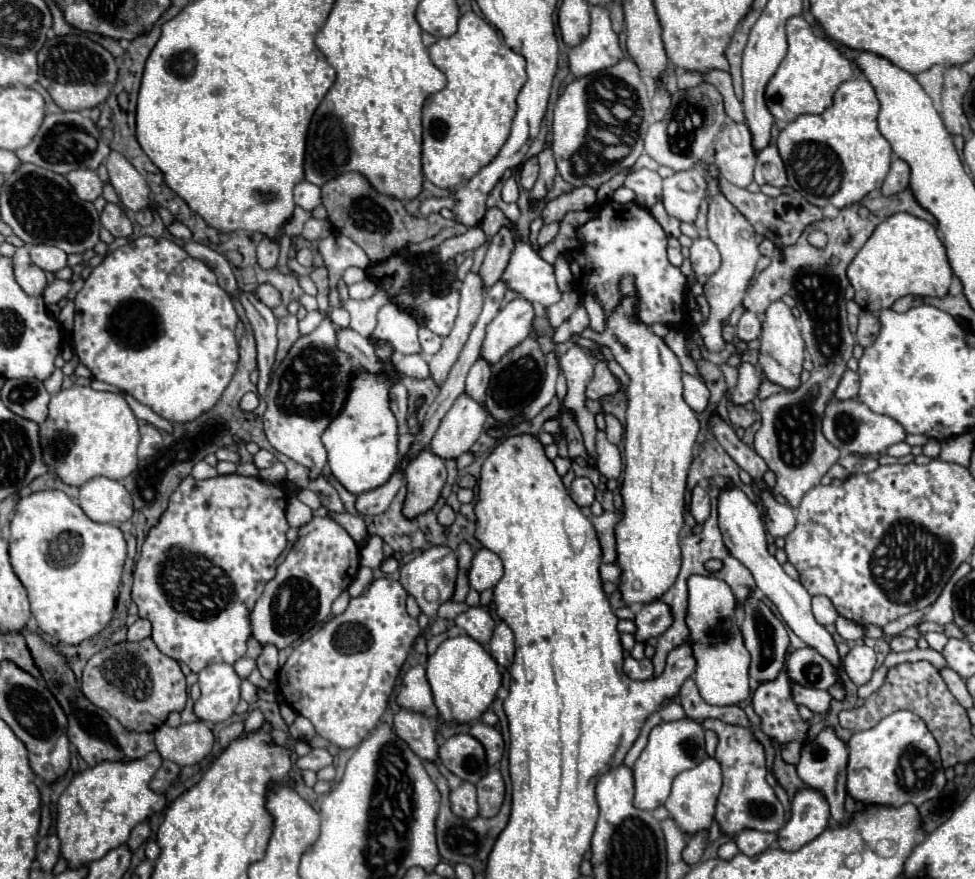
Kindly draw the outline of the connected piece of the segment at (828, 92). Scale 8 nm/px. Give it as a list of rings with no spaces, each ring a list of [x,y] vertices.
[[[792,16],[786,22],[788,54],[766,86],[766,104],[776,120],[792,122],[802,114],[822,114],[832,106],[838,86],[852,78],[852,64],[846,60],[834,42],[818,36],[808,20]]]

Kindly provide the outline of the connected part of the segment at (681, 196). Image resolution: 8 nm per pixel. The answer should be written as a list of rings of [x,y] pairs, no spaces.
[[[698,168],[676,172],[664,180],[664,208],[682,222],[694,222],[706,196],[706,178]]]

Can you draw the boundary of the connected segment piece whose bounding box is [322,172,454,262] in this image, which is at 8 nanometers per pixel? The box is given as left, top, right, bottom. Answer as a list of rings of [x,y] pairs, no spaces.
[[[346,172],[322,186],[322,204],[328,210],[328,220],[338,234],[348,236],[356,242],[370,258],[370,262],[380,262],[396,254],[408,242],[422,242],[436,236],[442,228],[454,226],[454,220],[444,220],[440,214],[430,214],[428,218],[410,216],[402,202],[390,196],[378,194],[364,176],[356,172]]]

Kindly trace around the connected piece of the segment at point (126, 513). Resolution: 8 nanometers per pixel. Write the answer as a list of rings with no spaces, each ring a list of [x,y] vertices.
[[[98,476],[80,486],[78,504],[94,522],[122,524],[134,514],[130,492],[116,480]]]

